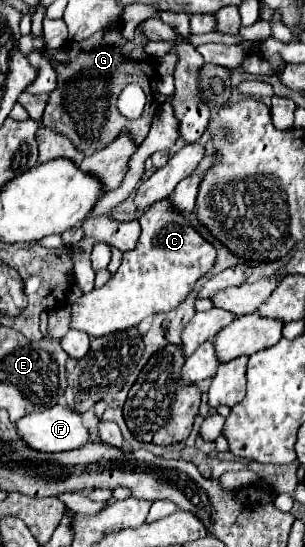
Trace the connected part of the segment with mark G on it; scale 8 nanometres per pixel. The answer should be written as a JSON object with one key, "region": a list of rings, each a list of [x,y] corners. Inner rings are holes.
{"region":[[[117,24],[95,32],[83,42],[67,42],[63,44],[63,48],[67,50],[67,56],[71,60],[51,62],[53,70],[57,72],[57,88],[49,94],[41,124],[59,134],[65,134],[85,156],[91,156],[97,150],[105,148],[117,138],[121,130],[131,130],[133,134],[137,134],[137,142],[141,144],[149,132],[155,110],[163,102],[173,102],[173,94],[157,94],[159,74],[155,70],[153,60],[149,60],[149,56],[139,50],[141,46],[131,40],[125,40],[121,26]],[[127,48],[131,50],[131,54],[125,52]],[[129,82],[141,84],[143,92],[147,94],[147,108],[143,108],[143,114],[137,120],[125,118],[117,108],[117,98]]]}

